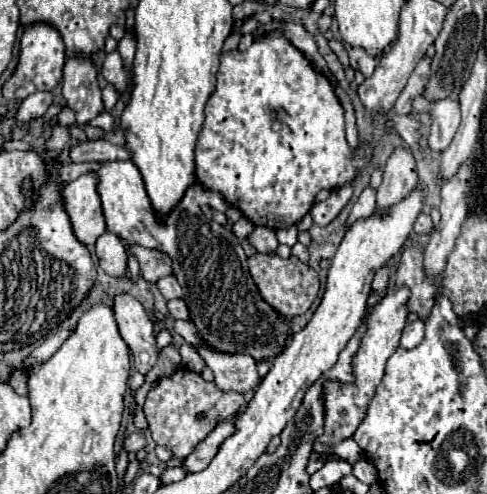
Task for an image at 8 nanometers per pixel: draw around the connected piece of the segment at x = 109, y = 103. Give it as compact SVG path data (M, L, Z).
M107 85L107 87L103 89L103 103L105 103L105 111L111 111L111 109L115 107L117 99L119 99L119 93L113 89L113 85Z

